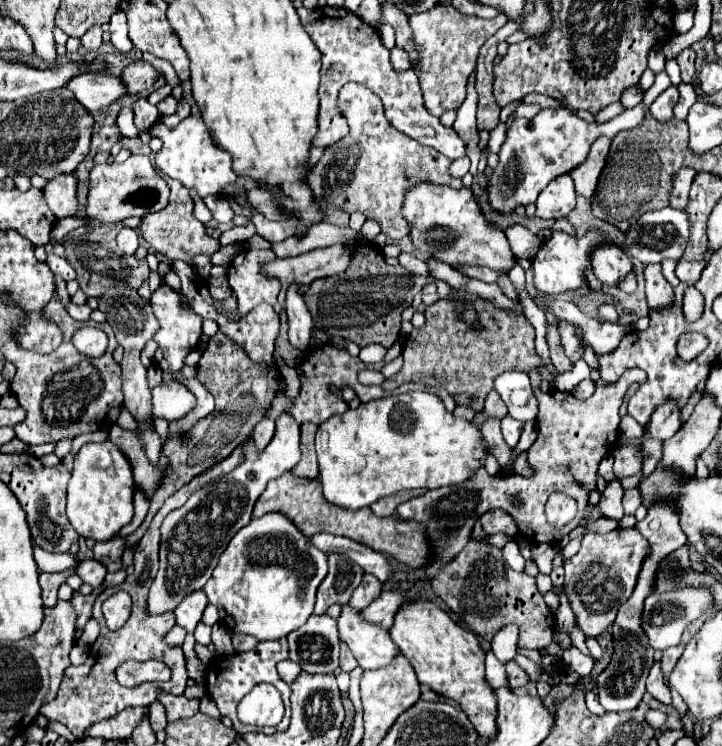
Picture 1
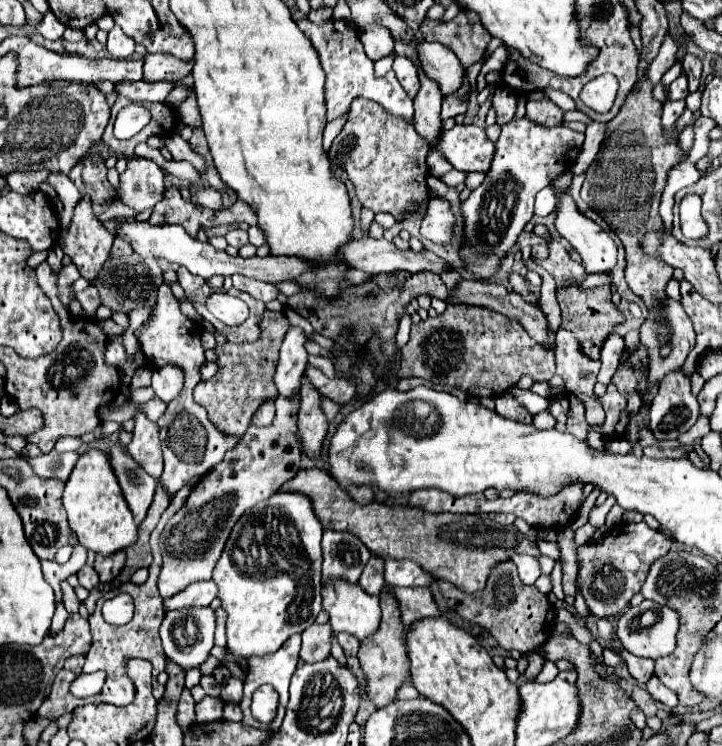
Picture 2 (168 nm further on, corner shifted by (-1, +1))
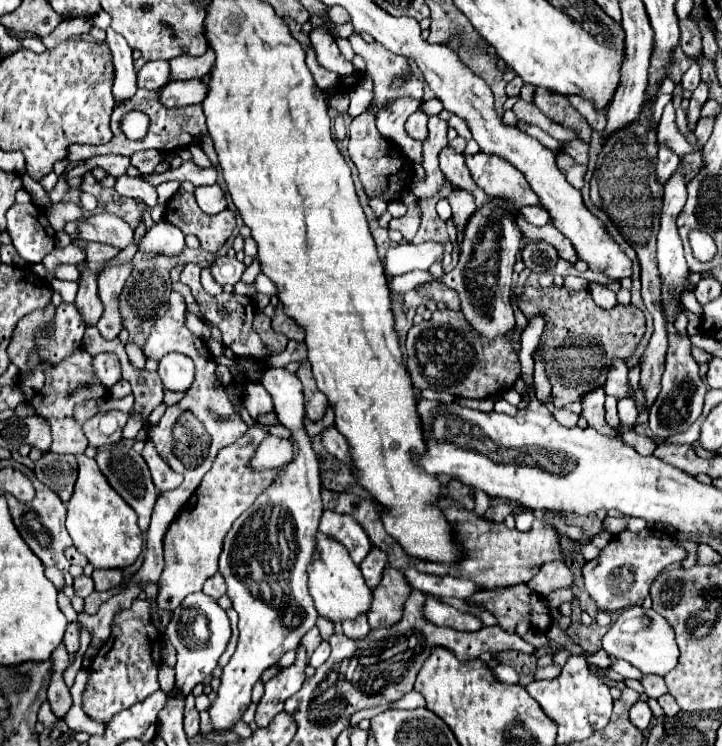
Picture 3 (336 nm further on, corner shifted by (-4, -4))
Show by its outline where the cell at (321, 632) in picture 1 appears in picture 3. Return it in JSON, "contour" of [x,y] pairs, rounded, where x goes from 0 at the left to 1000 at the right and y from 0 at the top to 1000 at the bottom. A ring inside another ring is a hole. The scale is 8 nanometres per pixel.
{"contour":[[[447,858],[447,861],[439,866],[439,871],[434,874],[434,879],[431,879],[431,887],[428,887],[428,890],[431,890],[434,895],[442,895],[453,882],[456,882],[456,861],[450,861],[450,858]]]}

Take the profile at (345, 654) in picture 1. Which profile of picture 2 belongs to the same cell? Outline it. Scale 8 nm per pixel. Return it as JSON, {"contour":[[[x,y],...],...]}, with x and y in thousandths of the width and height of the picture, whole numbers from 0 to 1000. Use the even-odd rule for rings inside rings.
{"contour":[[[465,851],[465,854],[468,854],[468,859],[471,859],[471,865],[474,865],[474,870],[476,870],[476,875],[479,875],[479,878],[490,881],[490,878],[496,875],[499,859],[493,859],[493,854],[490,854],[490,851]]]}

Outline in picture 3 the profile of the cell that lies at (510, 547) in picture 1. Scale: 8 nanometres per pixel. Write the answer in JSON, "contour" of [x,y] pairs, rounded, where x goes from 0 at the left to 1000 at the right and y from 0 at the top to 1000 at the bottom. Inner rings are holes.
{"contour":[[[766,751],[752,756],[744,769],[730,780],[730,786],[744,794],[747,799],[758,799],[760,794],[777,788],[777,786],[788,786],[794,777],[788,761],[783,759],[783,753],[777,751]]]}

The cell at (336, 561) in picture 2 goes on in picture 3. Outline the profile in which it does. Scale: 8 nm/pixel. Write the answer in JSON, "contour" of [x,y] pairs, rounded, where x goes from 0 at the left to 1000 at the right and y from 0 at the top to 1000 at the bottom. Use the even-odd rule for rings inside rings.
{"contour":[[[458,684],[447,686],[442,710],[450,718],[458,718],[461,724],[467,724],[470,729],[475,729],[483,737],[483,745],[492,756],[500,756],[503,748],[511,743],[514,737],[514,727],[508,721],[508,716],[503,713],[503,708],[481,689],[467,689]]]}

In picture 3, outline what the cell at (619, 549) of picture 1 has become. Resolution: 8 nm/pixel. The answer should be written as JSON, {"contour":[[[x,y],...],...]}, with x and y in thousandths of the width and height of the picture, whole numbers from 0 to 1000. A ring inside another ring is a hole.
{"contour":[[[893,708],[888,713],[871,713],[863,710],[857,718],[852,718],[827,748],[816,751],[807,759],[807,775],[810,788],[816,799],[827,807],[830,818],[835,820],[852,820],[863,818],[868,812],[888,810],[899,799],[902,777],[927,756],[943,753],[949,748],[949,737],[940,735],[929,718],[916,716],[910,718],[902,708]]]}

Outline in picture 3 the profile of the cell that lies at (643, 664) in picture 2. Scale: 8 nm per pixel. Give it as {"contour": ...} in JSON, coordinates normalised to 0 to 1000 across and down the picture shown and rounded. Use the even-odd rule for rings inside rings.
{"contour":[[[893,903],[888,909],[888,917],[891,917],[893,930],[899,936],[913,936],[913,933],[918,933],[924,928],[924,920],[921,920],[918,909],[916,906],[907,906],[907,903]]]}

